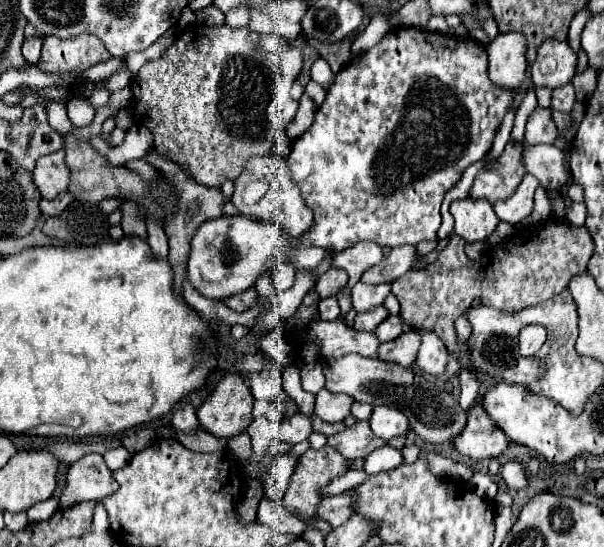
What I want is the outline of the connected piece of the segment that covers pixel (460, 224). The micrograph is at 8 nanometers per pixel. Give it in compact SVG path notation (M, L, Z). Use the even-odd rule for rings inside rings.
M463 198L451 202L451 214L455 216L453 232L467 242L487 240L499 224L499 218L485 198Z

